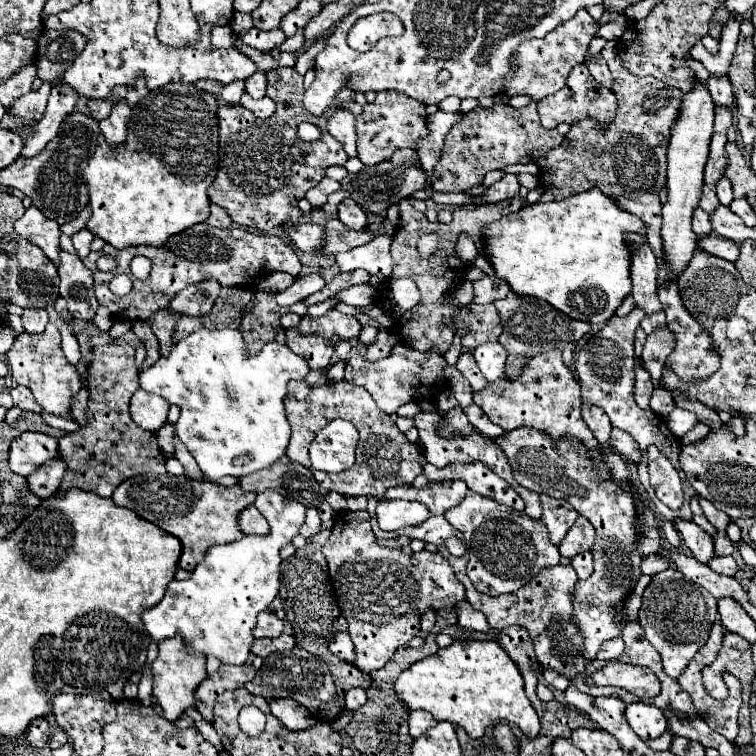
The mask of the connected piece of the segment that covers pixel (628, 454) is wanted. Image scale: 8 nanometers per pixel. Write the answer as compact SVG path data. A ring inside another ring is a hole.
M612 428L610 444L618 454L624 454L624 458L630 460L630 462L638 462L640 456L642 456L636 440L628 432L622 432L620 428Z

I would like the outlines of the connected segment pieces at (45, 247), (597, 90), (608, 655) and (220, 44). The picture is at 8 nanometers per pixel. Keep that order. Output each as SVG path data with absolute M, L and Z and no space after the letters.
M30 206L26 214L14 224L16 234L22 238L28 238L40 250L54 262L58 264L58 254L60 254L60 226L54 220L48 220L38 208Z
M582 64L574 66L570 76L568 76L566 86L556 92L556 94L550 94L548 98L538 102L538 114L540 114L540 122L542 122L544 128L556 128L562 122L576 124L588 117L600 120L600 128L606 128L608 122L614 120L616 110L618 110L618 102L616 102L616 108L614 108L614 94L612 94L612 90L608 90L604 86L598 86L598 82L594 82L588 76L590 74L588 74L586 66L582 66Z
M612 638L612 640L606 640L606 642L602 642L602 646L600 646L600 650L598 650L598 660L614 660L614 658L618 658L618 654L622 654L622 650L624 650L624 642L620 640L620 638Z
M216 26L210 34L210 40L212 40L212 46L216 46L216 48L230 48L232 36L234 36L234 32L230 26Z

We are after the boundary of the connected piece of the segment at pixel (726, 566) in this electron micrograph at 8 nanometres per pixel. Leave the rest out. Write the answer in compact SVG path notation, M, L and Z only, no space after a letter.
M714 556L714 558L708 562L708 566L710 566L714 572L724 574L724 576L734 576L734 574L736 574L736 560L734 560L732 556L724 556L724 558Z

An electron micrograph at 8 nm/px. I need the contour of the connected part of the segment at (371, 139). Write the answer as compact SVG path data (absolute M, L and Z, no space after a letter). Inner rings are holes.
M378 92L376 100L372 104L364 104L362 114L356 116L358 160L366 166L374 166L388 160L398 148L416 148L416 142L428 136L426 116L422 102L400 92Z

